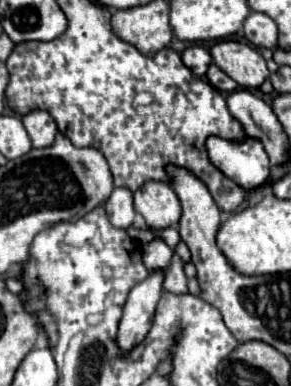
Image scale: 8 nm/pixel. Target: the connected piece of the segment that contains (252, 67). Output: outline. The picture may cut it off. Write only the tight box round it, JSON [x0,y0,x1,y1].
[211,40,269,88]

